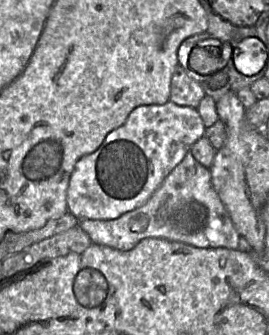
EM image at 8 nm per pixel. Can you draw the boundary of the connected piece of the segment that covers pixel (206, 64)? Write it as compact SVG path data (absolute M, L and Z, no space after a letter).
M214 39L200 41L190 52L190 68L201 75L210 75L223 69L231 57L231 45L225 44L225 47L222 47L218 54L213 54L207 48L211 46L218 48L220 43L220 40Z

